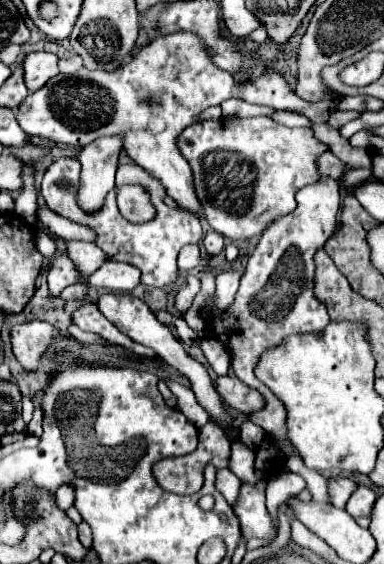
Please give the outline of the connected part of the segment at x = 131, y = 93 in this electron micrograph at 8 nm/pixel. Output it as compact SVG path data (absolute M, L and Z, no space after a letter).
M173 33L153 39L113 73L81 69L75 75L53 77L45 87L29 93L17 107L17 121L27 135L47 137L53 143L73 147L85 147L99 137L121 137L125 153L157 177L167 189L167 195L173 197L181 209L199 213L201 207L193 189L193 173L177 147L177 137L185 127L193 125L205 109L221 105L231 97L273 109L297 111L309 117L311 123L325 123L335 109L335 101L309 103L299 99L285 75L273 67L265 67L257 79L243 85L235 83L227 71L211 63L197 35Z

